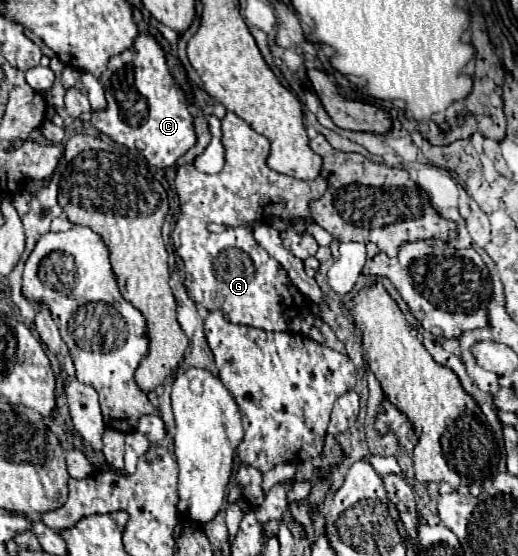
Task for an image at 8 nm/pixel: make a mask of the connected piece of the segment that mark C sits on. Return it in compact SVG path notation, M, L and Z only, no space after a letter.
M138 34L132 48L124 50L122 54L112 56L106 70L100 74L100 84L104 86L108 106L104 110L92 112L90 124L96 130L100 130L102 134L106 134L108 138L112 138L114 142L118 142L130 150L138 150L152 166L156 166L156 168L174 166L176 160L196 144L196 132L194 132L192 114L188 110L186 94L182 88L178 88L176 80L172 78L172 74L166 66L164 50L150 34Z

